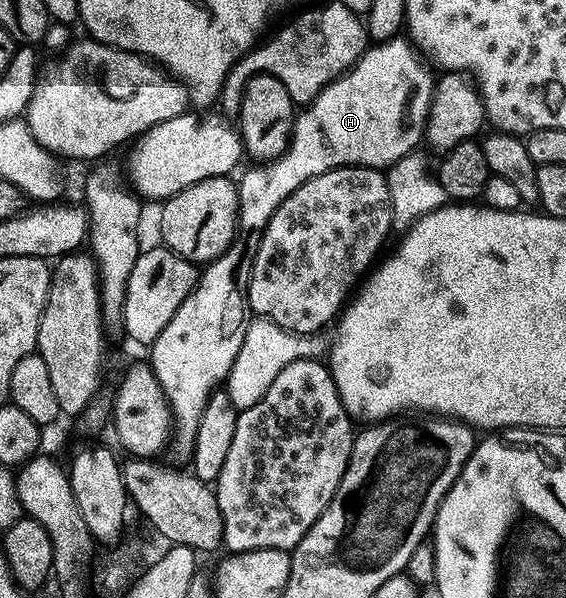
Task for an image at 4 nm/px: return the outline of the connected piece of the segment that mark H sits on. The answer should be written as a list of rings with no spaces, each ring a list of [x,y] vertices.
[[[398,35],[390,41],[370,44],[364,55],[343,76],[331,82],[314,101],[296,114],[293,134],[285,153],[271,161],[254,164],[254,169],[247,170],[239,178],[236,236],[225,253],[204,266],[197,286],[181,304],[179,311],[175,311],[171,323],[167,323],[167,327],[163,327],[160,335],[152,341],[150,349],[153,350],[147,357],[173,412],[171,453],[173,449],[179,460],[188,462],[192,458],[199,421],[203,419],[203,409],[207,407],[211,394],[218,392],[220,385],[217,384],[220,381],[222,384],[228,378],[235,363],[235,355],[239,355],[239,347],[243,347],[243,339],[247,335],[251,320],[249,280],[253,278],[253,264],[257,258],[259,243],[279,203],[283,203],[287,195],[294,193],[299,186],[307,183],[307,179],[315,175],[323,175],[327,171],[347,165],[364,165],[371,169],[384,170],[403,155],[414,152],[422,144],[425,135],[434,84],[434,70],[426,64],[412,41]]]

